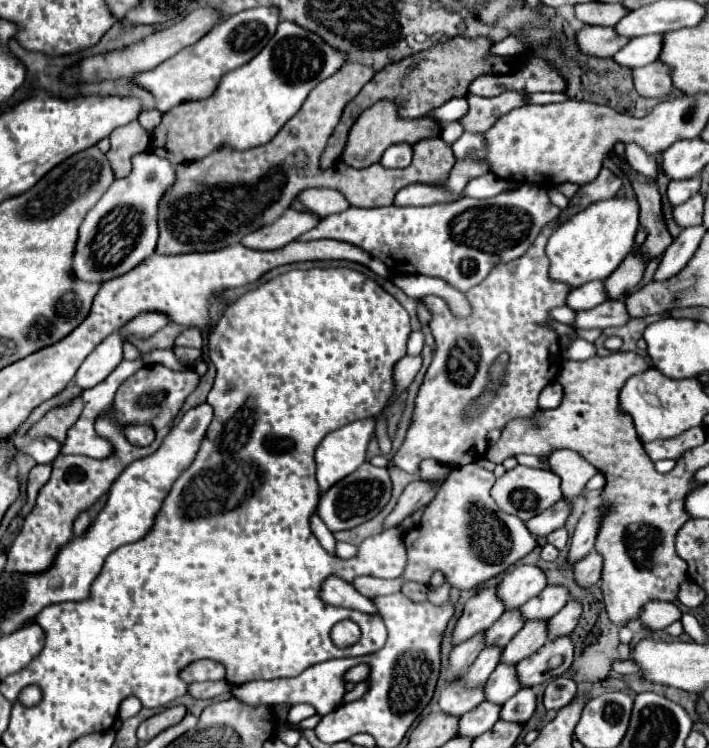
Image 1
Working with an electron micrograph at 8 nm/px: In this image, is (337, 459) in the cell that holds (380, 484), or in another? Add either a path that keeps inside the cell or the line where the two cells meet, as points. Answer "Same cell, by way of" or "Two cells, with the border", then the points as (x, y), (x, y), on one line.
Two cells, with the border (319, 496), (330, 490), (331, 486), (338, 484), (343, 478), (355, 472), (366, 461)

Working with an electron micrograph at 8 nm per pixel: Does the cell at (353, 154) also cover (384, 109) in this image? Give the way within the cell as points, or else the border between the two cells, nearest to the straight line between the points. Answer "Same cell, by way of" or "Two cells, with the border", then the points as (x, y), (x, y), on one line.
Same cell, by way of (359, 150)

